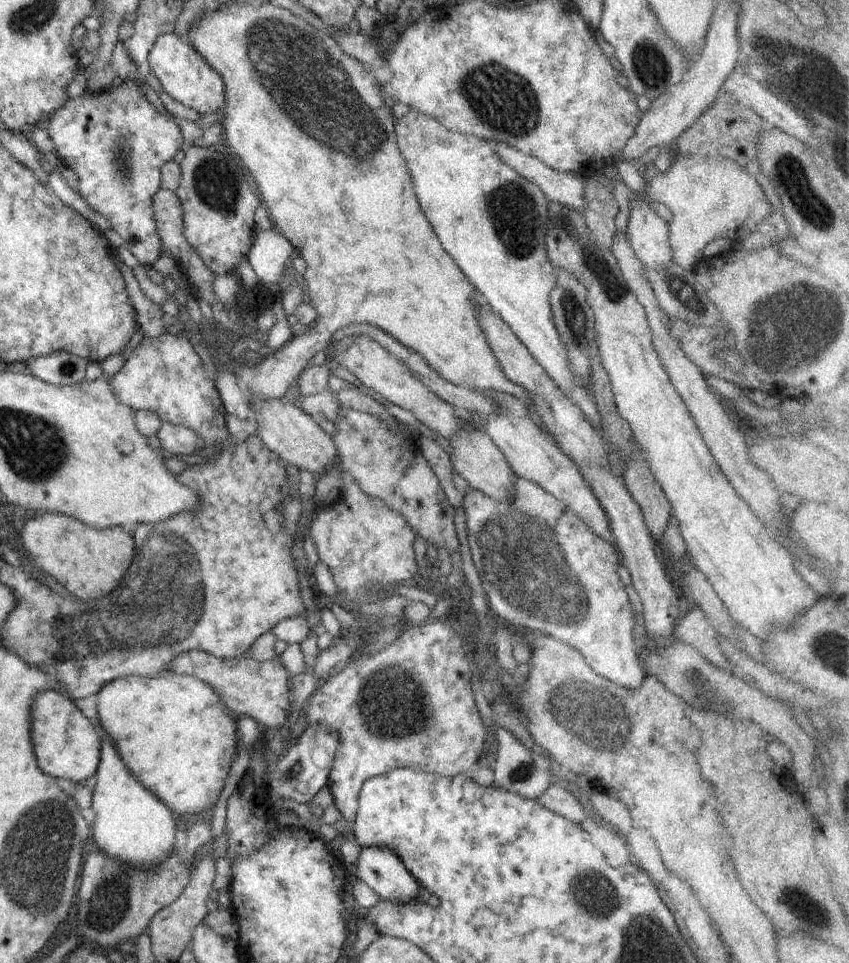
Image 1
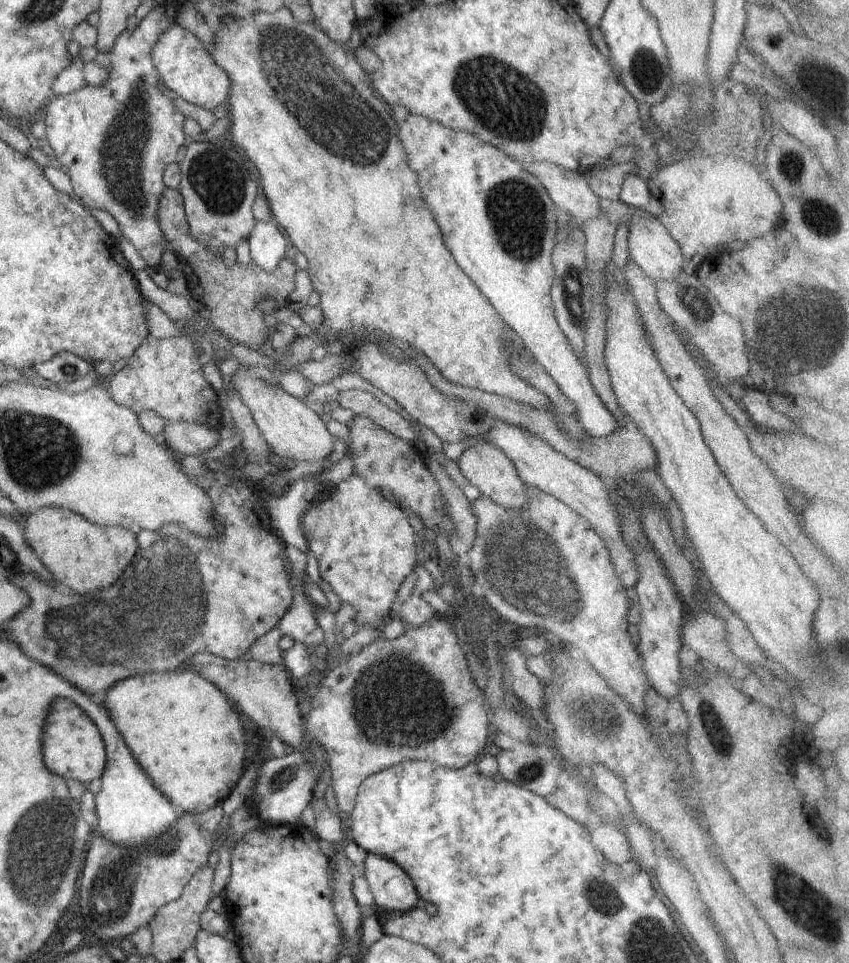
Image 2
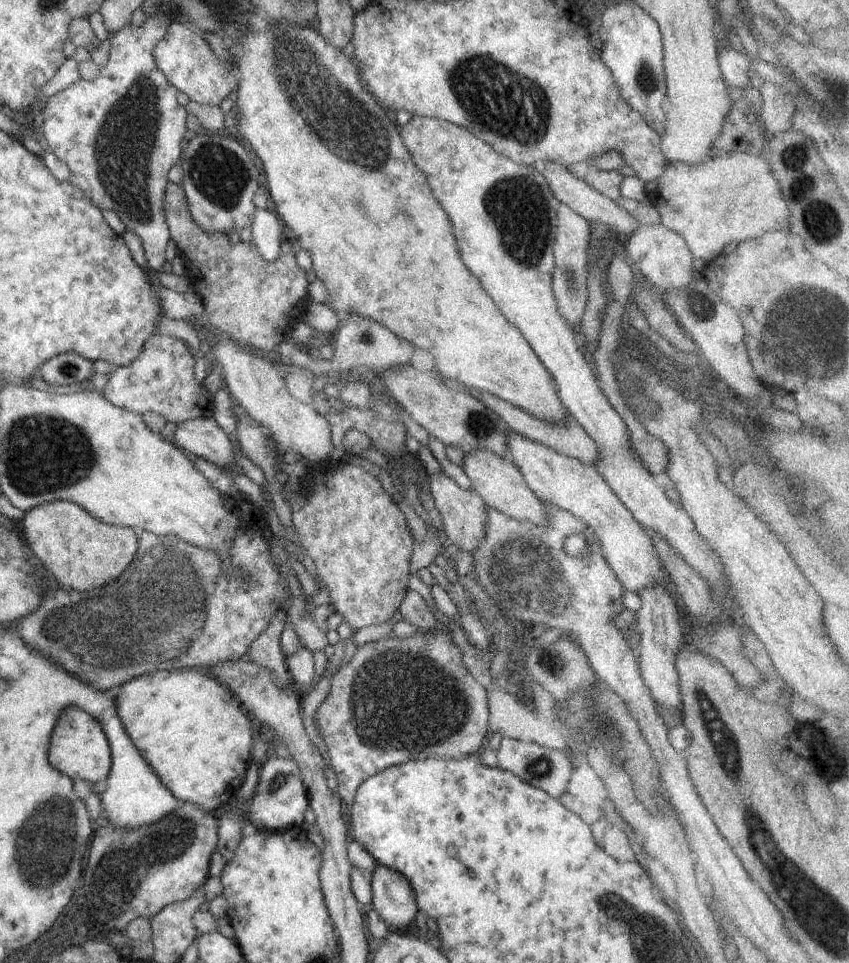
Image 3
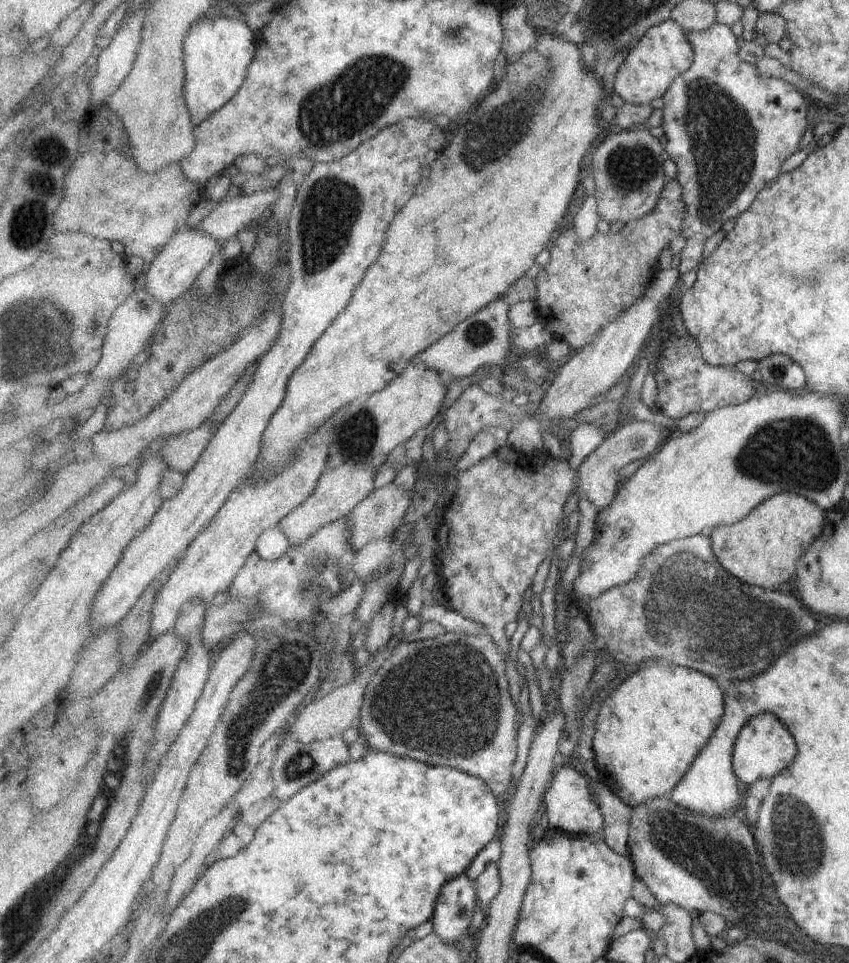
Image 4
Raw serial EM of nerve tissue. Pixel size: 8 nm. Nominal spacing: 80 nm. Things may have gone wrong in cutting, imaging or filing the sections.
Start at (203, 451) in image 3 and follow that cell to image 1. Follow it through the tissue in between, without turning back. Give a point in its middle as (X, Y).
(176, 440)

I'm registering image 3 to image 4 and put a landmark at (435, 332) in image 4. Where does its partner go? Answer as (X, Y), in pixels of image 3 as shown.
(413, 332)

